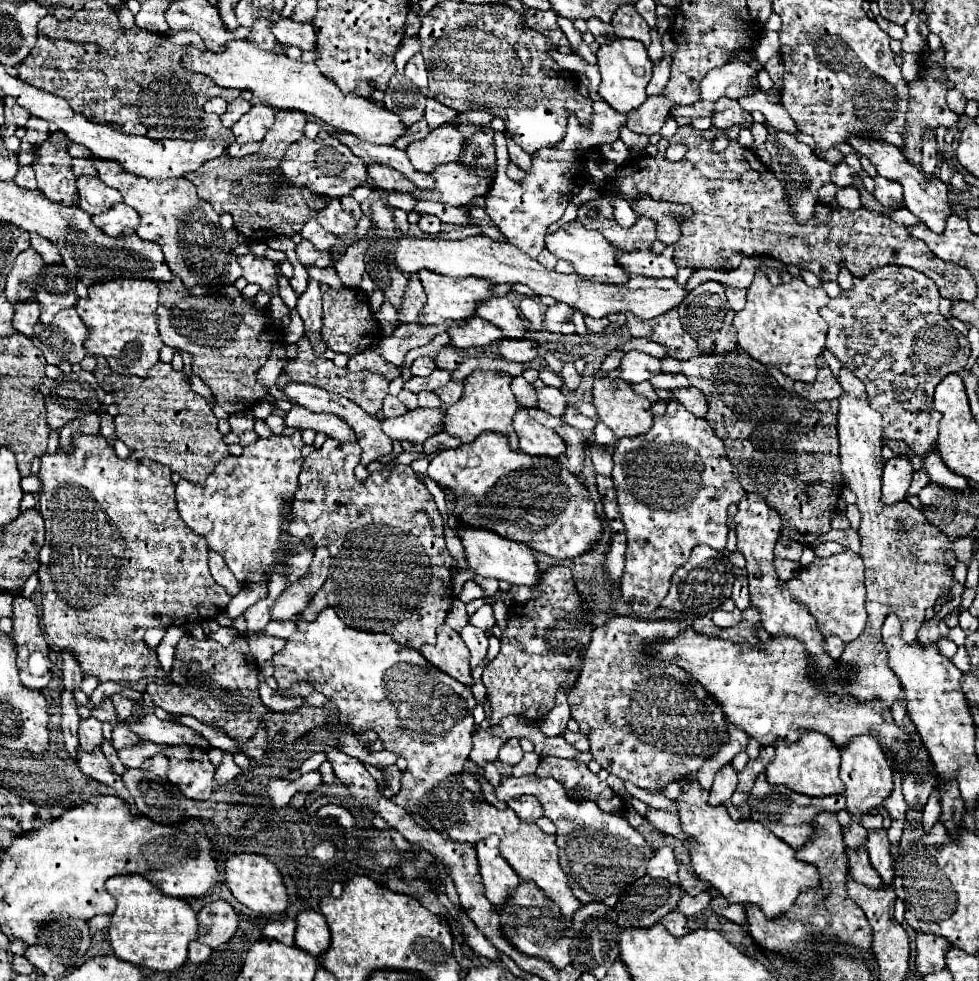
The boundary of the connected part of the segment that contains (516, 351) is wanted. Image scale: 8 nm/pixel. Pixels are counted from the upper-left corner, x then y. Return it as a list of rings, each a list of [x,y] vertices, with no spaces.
[[[500,340],[498,342],[498,350],[500,350],[500,356],[506,358],[506,360],[512,360],[512,362],[528,362],[532,358],[538,356],[536,352],[536,344],[532,340]]]

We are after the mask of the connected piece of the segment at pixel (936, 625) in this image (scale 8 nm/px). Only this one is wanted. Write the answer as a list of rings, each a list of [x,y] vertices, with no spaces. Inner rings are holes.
[[[934,616],[932,620],[926,620],[924,628],[920,628],[918,644],[922,644],[924,648],[928,648],[928,646],[932,646],[932,644],[938,644],[938,640],[946,638],[948,632],[950,632],[950,628],[948,628],[938,616]]]

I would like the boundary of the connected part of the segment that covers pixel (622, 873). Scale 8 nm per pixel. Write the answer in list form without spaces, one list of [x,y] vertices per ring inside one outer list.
[[[504,776],[494,788],[494,794],[504,802],[526,794],[532,794],[540,800],[540,804],[544,806],[544,816],[548,816],[558,828],[556,840],[560,844],[560,864],[564,872],[568,872],[570,888],[582,904],[604,902],[608,906],[614,906],[620,898],[620,892],[646,874],[644,868],[648,856],[652,856],[654,850],[628,824],[628,820],[624,816],[604,814],[592,802],[570,800],[560,782],[538,776]]]

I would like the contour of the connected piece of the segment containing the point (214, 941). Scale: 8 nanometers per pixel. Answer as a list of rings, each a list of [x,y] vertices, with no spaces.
[[[226,900],[210,902],[198,912],[198,942],[218,948],[234,936],[236,926],[238,916]]]

